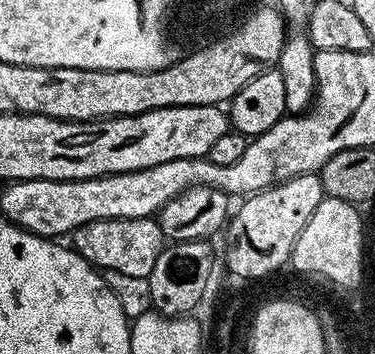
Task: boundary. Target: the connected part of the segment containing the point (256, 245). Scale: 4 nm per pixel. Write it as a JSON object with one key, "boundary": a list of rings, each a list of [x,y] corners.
{"boundary":[[[313,172],[301,173],[262,192],[252,192],[236,212],[234,209],[225,228],[228,270],[243,280],[259,280],[286,265],[301,230],[305,230],[305,222],[313,218],[313,210],[324,199],[322,182]]]}

